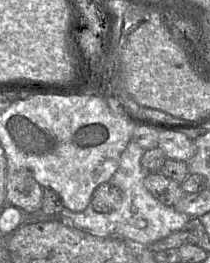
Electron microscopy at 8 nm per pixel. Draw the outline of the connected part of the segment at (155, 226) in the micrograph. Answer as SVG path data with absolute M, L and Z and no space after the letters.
M131 139L120 156L118 169L108 181L122 191L122 203L117 210L99 213L91 204L82 212L73 212L64 207L61 216L67 219L66 222L97 237L121 237L134 246L150 246L181 230L191 217L176 211L173 206L164 205L146 189L144 186L146 172L141 165L143 152L144 149Z

